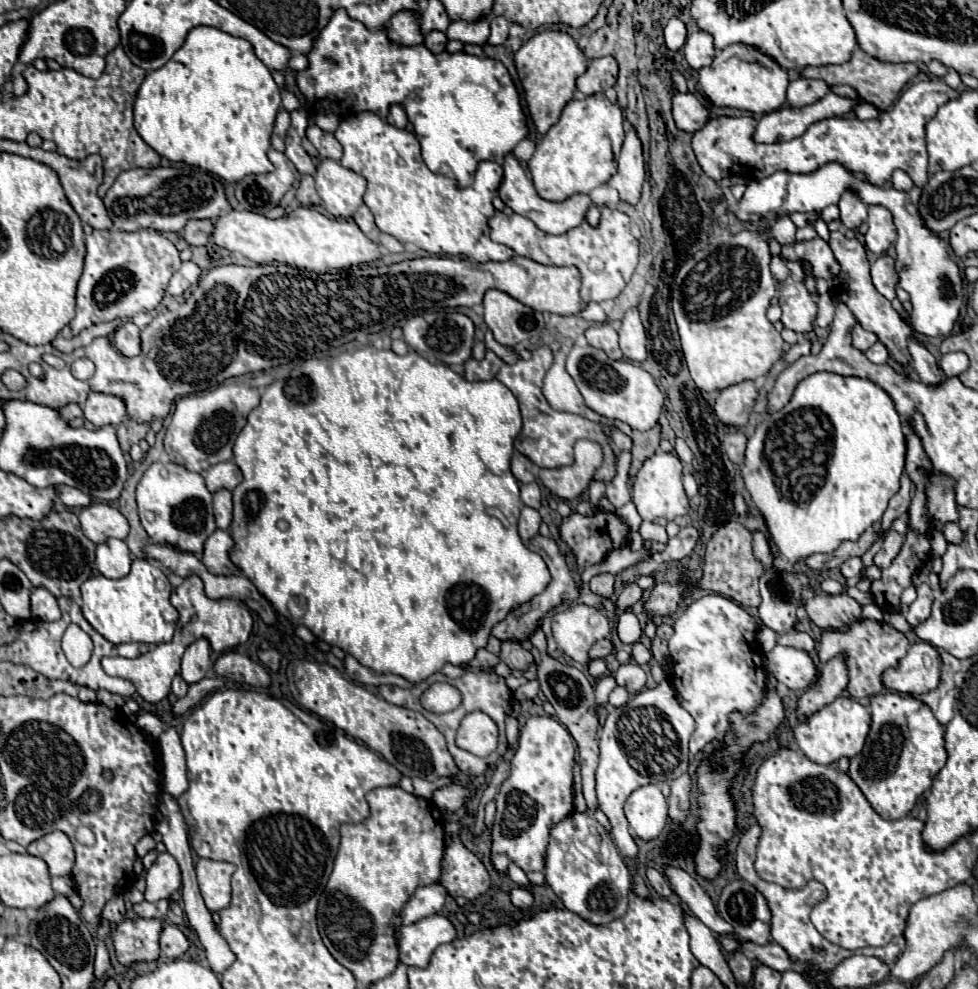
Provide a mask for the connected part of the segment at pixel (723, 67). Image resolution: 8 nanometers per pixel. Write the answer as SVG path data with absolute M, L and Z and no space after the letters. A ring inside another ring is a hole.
M759 48L749 50L747 56L733 56L719 66L705 66L699 70L699 84L707 98L715 106L729 106L747 110L753 114L767 114L779 110L785 104L785 92L789 86L787 70L783 70L771 56L763 54ZM747 56L757 56L757 60L747 60Z

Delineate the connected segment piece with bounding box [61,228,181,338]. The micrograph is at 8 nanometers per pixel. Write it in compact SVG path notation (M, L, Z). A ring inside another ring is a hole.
M115 228L109 230L93 230L91 236L87 236L87 256L85 256L85 270L81 274L79 286L77 286L77 314L75 318L61 330L65 338L77 336L83 328L89 328L93 324L111 322L117 318L131 318L133 314L141 310L153 310L163 294L167 292L171 276L179 270L181 258L175 244L165 238L163 234L157 234L155 230L139 230L139 232L121 232Z

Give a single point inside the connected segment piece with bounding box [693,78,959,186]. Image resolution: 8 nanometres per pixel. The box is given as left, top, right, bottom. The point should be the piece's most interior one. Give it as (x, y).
(725, 146)

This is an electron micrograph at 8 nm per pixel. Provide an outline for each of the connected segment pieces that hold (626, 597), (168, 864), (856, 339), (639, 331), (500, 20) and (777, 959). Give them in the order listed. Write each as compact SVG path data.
M629 582L629 584L621 590L619 598L615 600L615 608L621 610L621 612L625 612L627 608L631 608L631 606L641 598L641 594L643 594L643 590L641 590L635 582Z
M167 852L159 854L155 864L147 870L145 878L147 878L147 890L145 890L147 902L169 898L173 892L181 888L181 870L175 858Z
M857 324L855 328L853 328L853 344L855 344L855 348L859 348L859 350L869 350L873 344L877 342L877 336L873 334L873 332L867 332L865 328L861 328L861 324Z
M629 308L619 326L619 346L623 350L623 356L633 362L643 362L649 355L645 344L647 344L647 334L641 324L639 310Z
M491 16L491 36L489 36L489 44L493 46L499 46L507 40L507 34L509 34L509 26L511 22L505 20L503 16Z
M751 942L743 944L741 946L743 950L749 950L755 954L755 958L761 962L761 964L767 964L779 972L787 972L787 970L797 970L797 972L805 972L807 970L807 964L801 964L801 962L791 962L787 952L779 946L779 944L765 944L765 946L753 946Z

